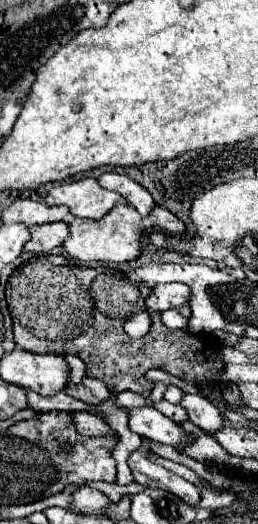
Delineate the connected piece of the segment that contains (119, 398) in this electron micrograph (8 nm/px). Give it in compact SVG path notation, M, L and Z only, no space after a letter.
M121 391L115 395L115 407L117 409L135 409L135 407L143 407L145 405L145 397L131 393L131 391Z

